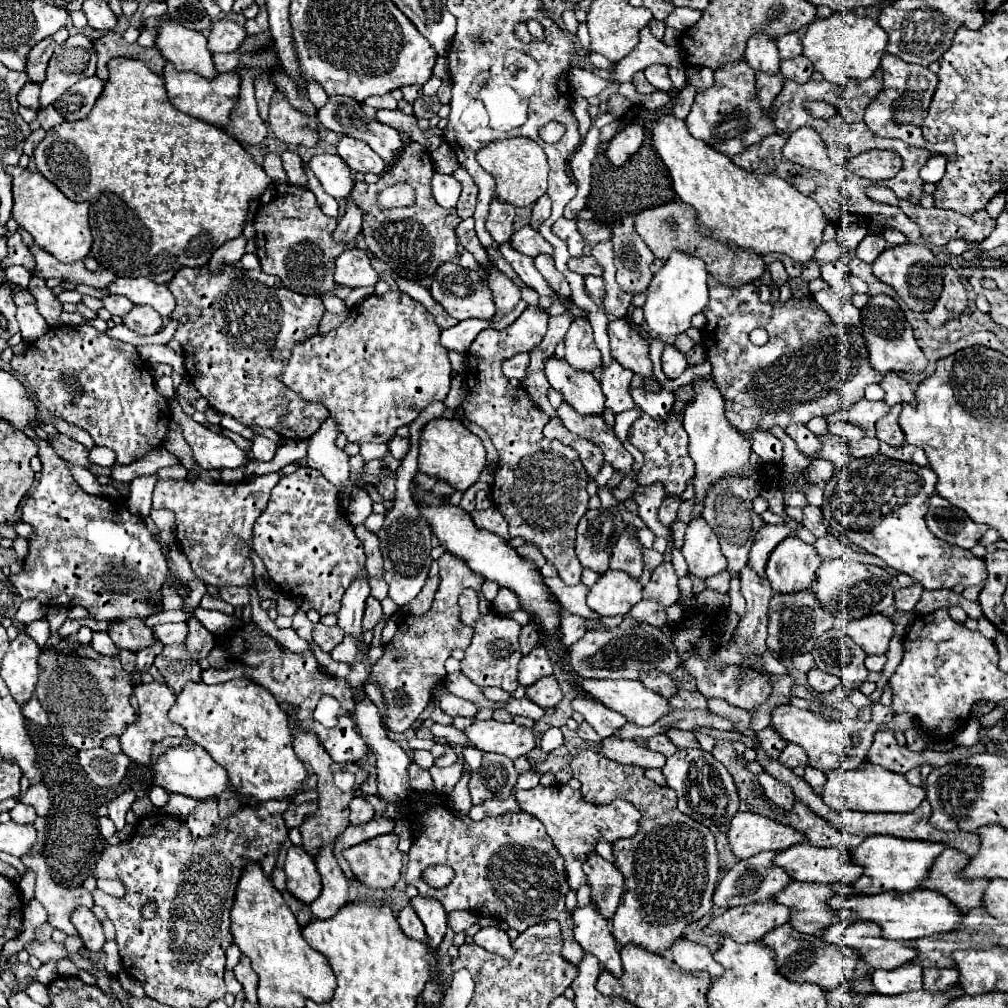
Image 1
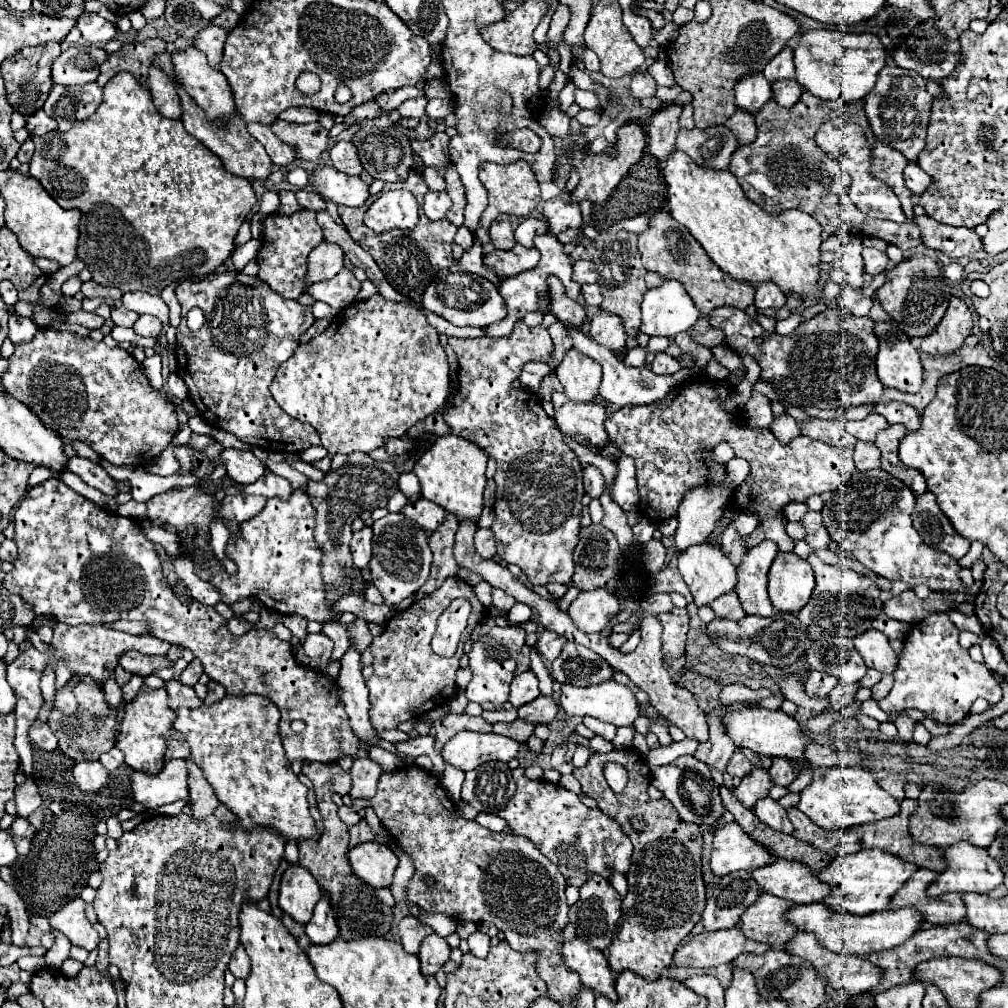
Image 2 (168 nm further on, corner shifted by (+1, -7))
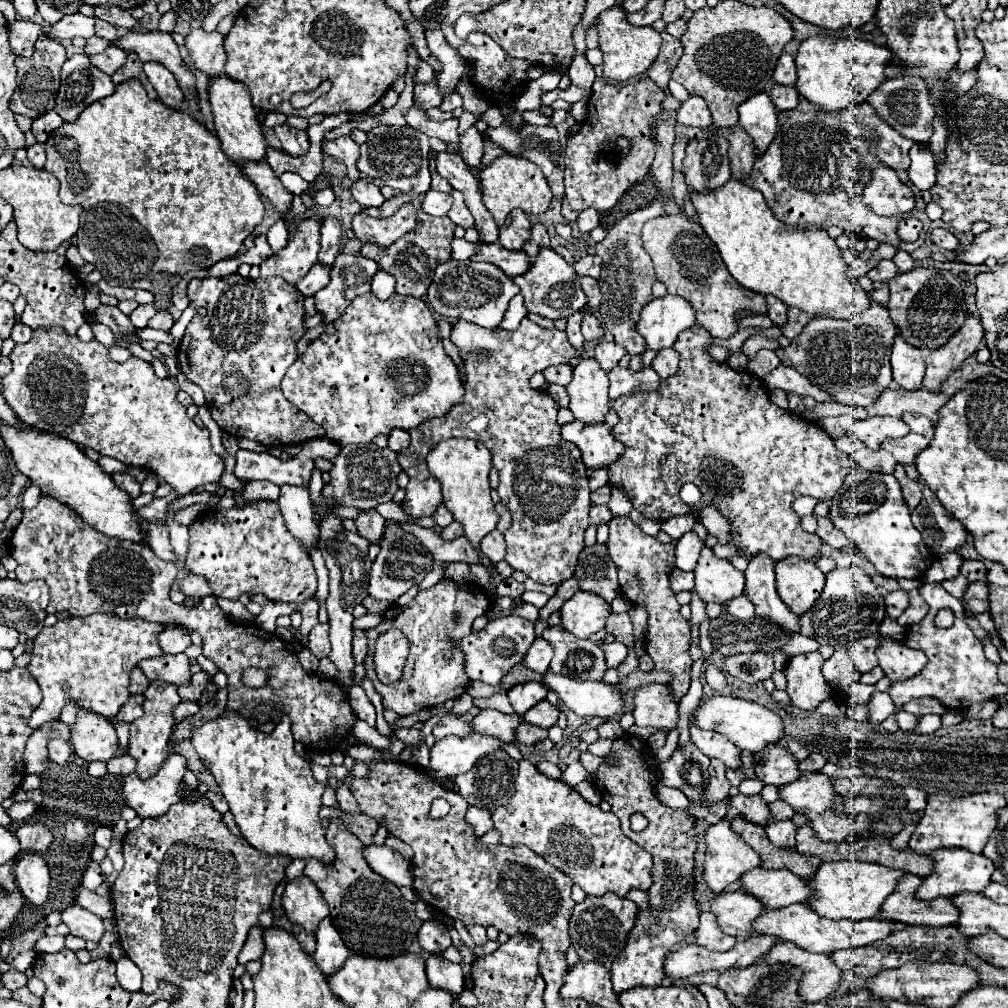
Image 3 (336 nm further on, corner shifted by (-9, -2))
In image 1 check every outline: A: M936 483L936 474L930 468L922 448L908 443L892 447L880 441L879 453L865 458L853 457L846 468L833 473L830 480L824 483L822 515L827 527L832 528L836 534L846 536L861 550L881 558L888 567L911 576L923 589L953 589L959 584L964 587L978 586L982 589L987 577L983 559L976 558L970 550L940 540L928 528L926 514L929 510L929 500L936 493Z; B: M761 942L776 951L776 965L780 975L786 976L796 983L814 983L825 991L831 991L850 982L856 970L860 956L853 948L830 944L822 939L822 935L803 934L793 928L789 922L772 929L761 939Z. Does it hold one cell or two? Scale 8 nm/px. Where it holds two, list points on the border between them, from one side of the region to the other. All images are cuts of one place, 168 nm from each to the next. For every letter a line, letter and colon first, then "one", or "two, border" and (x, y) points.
A: two, border (879, 453), (920, 466), (929, 465)
B: one

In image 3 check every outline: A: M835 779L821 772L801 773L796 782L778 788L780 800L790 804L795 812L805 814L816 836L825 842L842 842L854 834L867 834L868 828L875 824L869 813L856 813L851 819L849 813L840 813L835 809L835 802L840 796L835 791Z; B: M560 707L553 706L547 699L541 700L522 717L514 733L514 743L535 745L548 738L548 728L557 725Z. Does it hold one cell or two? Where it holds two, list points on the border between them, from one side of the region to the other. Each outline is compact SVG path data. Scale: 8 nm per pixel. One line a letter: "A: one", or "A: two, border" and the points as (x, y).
A: one
B: two, border (522, 721), (528, 721), (547, 729)

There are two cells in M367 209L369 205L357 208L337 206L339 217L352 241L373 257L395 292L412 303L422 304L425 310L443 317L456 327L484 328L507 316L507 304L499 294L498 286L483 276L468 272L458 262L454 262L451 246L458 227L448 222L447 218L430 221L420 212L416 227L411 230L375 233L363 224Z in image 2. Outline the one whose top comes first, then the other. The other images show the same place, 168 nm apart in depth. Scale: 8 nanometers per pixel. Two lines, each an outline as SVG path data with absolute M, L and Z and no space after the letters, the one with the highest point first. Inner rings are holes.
M343 205L337 206L341 221L350 238L355 244L359 244L364 251L367 251L375 263L380 267L387 282L395 289L395 292L411 300L412 303L419 303L428 284L440 270L451 267L454 259L451 252L454 237L458 227L448 222L447 218L430 221L424 213L420 212L416 227L411 230L392 230L385 233L375 233L368 229L364 221L364 215L369 205L361 205L357 208L350 208Z
M453 262L451 267L440 270L432 283L425 289L419 302L425 310L435 313L453 323L456 327L487 327L501 321L507 316L507 304L499 294L498 286L483 276L474 275L464 269L459 263Z

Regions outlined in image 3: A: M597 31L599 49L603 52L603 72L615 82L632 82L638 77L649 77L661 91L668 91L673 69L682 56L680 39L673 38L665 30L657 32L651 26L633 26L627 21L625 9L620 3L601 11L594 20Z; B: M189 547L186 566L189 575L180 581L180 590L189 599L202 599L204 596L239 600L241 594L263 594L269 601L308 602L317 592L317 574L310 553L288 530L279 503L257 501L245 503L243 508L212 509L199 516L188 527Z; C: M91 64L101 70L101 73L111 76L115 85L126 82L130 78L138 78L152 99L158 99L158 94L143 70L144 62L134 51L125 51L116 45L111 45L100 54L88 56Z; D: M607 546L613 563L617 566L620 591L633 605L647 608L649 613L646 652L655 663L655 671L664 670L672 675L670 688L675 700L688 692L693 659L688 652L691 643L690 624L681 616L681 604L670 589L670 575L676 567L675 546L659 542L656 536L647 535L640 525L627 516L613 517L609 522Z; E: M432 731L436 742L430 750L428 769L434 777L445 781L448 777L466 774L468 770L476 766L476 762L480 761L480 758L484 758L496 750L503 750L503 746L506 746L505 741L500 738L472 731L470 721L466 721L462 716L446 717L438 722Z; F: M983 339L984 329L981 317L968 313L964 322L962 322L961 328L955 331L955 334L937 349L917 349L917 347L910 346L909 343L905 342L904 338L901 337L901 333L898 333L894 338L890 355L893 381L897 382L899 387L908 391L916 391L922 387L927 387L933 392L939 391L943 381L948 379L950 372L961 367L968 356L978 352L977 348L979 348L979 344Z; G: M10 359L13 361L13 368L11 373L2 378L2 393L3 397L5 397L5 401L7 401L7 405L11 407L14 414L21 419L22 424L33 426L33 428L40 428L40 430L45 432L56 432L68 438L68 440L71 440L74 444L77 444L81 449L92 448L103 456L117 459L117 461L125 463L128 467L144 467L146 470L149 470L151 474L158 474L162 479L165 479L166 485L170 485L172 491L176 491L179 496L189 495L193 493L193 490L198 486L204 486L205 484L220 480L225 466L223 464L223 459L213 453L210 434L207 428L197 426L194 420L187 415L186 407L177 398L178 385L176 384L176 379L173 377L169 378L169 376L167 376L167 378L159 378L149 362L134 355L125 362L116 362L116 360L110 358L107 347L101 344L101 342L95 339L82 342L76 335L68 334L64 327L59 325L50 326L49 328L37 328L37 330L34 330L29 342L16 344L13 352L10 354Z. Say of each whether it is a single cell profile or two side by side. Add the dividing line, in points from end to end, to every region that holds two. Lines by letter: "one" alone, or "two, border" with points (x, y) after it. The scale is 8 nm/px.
A: two, border (660, 32), (661, 43), (658, 53), (645, 70), (645, 75)
B: two, border (189, 572), (203, 575), (211, 586), (213, 594)
C: two, border (127, 52), (124, 64), (111, 76)
D: one
E: two, border (472, 731), (465, 735), (445, 735), (436, 741)
F: two, border (923, 350), (925, 371), (921, 383), (922, 386)
G: one

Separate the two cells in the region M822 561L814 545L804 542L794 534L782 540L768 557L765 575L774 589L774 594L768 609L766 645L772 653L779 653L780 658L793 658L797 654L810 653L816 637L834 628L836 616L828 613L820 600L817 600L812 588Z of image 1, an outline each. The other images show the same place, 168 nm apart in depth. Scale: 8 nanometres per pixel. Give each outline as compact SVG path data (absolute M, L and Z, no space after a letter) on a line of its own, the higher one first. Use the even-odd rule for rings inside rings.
M793 534L772 550L765 575L774 593L799 592L814 586L822 561L814 545Z
M812 587L794 593L774 593L770 599L768 616L767 649L772 653L779 653L780 658L793 658L797 654L810 653L816 637L834 628L836 622L836 616L828 613L820 600L817 600Z

